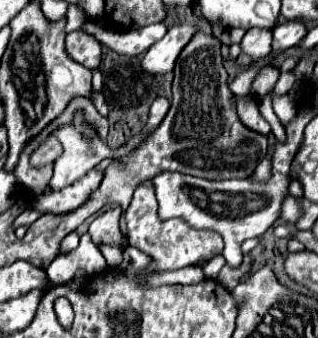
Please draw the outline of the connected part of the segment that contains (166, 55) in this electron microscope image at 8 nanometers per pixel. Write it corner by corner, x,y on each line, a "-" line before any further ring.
190,24
170,26
164,38
158,40
154,46
150,46
150,50
146,52
142,60
142,68
146,68
146,72
150,74
170,72
174,68
178,54
184,50
184,46
192,40
194,34
196,34
196,26

